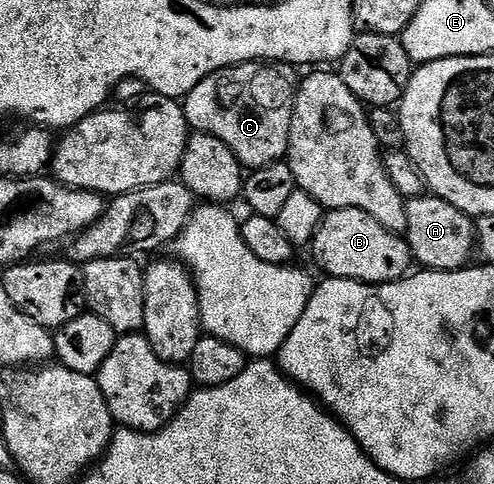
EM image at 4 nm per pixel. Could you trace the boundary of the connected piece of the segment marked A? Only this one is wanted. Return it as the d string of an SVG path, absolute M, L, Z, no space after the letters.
M427 195L411 197L406 203L408 227L405 239L410 245L410 256L418 261L423 270L439 269L442 273L453 273L456 269L465 269L471 264L470 256L476 253L474 240L474 221L466 213L461 213L452 203L444 199Z

